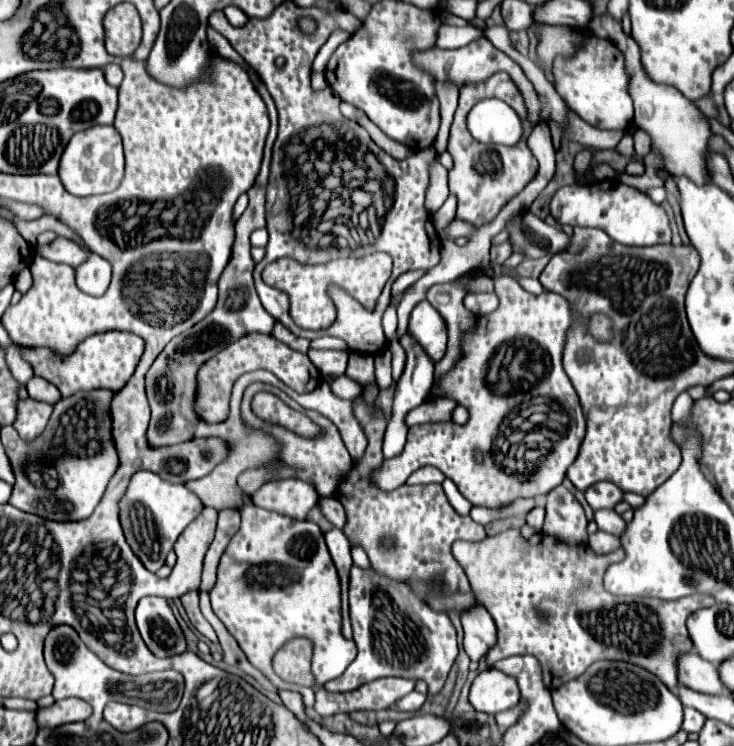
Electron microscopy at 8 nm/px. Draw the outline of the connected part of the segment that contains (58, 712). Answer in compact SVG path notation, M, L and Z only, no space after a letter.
M64 698L64 700L56 700L48 708L38 708L36 720L38 720L38 726L42 728L56 728L66 722L82 722L90 714L92 714L92 708L84 700Z

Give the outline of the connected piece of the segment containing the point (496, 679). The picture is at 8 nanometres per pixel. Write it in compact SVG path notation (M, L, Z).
M496 668L480 672L470 688L470 704L480 712L498 714L516 706L518 700L520 690L516 688L516 678Z

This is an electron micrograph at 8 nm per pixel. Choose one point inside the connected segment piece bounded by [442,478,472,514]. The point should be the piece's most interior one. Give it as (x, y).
(459, 503)

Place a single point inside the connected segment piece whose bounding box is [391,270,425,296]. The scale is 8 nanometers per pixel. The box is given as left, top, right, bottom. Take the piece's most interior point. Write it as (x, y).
(404, 281)

